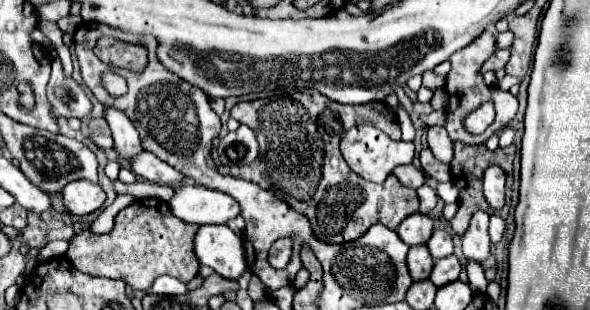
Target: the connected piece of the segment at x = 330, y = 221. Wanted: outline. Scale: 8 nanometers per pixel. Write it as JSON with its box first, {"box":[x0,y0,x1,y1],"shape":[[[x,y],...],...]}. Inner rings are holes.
{"box":[218,93,418,243],"shape":[[[294,93],[284,97],[236,103],[230,109],[230,115],[256,131],[260,155],[258,161],[254,161],[252,165],[218,167],[218,171],[222,175],[254,181],[262,189],[274,189],[274,193],[282,201],[310,219],[314,235],[318,239],[328,243],[354,241],[362,237],[374,223],[396,229],[408,215],[418,211],[418,195],[414,189],[400,185],[394,175],[390,175],[380,185],[364,181],[346,165],[338,149],[342,131],[360,123],[370,123],[374,127],[380,127],[390,137],[400,137],[398,117],[386,103],[342,105],[330,101],[320,93]],[[320,137],[324,139],[322,173]]]}

